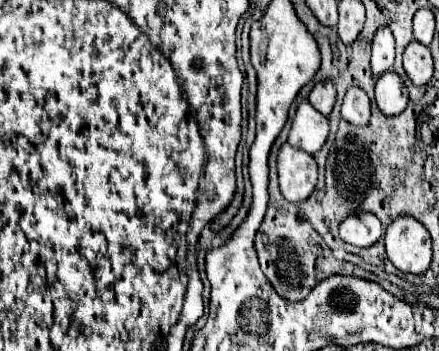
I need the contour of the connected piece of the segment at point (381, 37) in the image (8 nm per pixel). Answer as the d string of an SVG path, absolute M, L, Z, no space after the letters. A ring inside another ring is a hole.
M381 29L375 33L375 39L373 39L373 53L371 53L373 79L379 79L383 73L391 71L393 61L395 61L393 33L389 29Z

